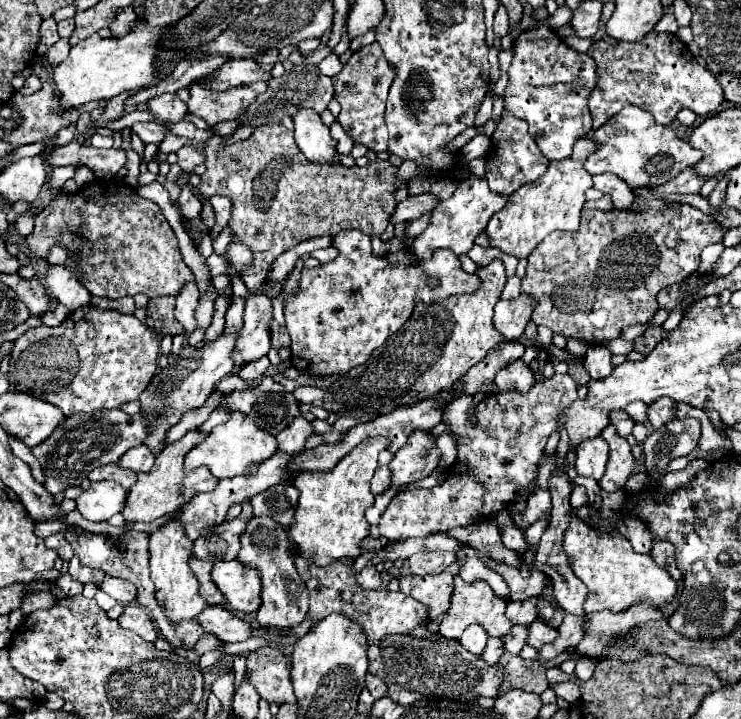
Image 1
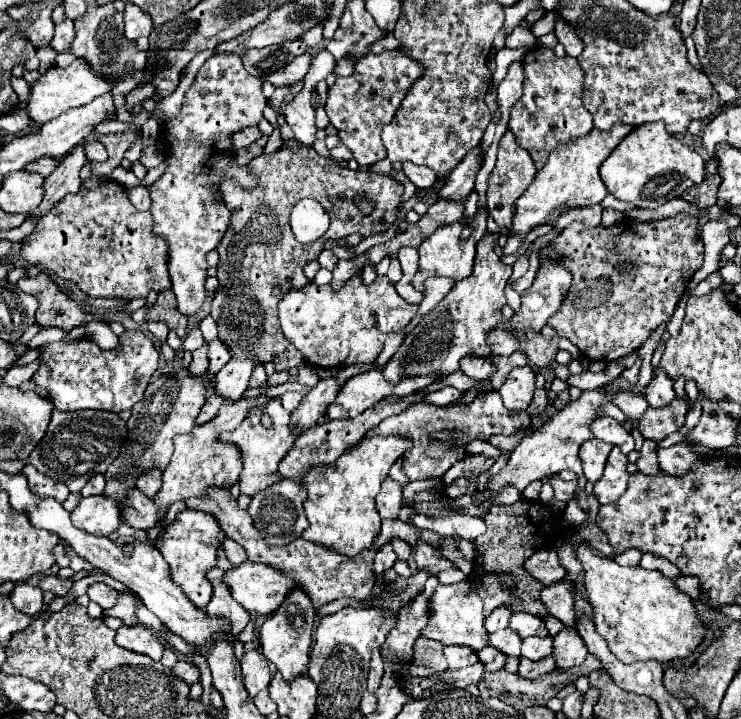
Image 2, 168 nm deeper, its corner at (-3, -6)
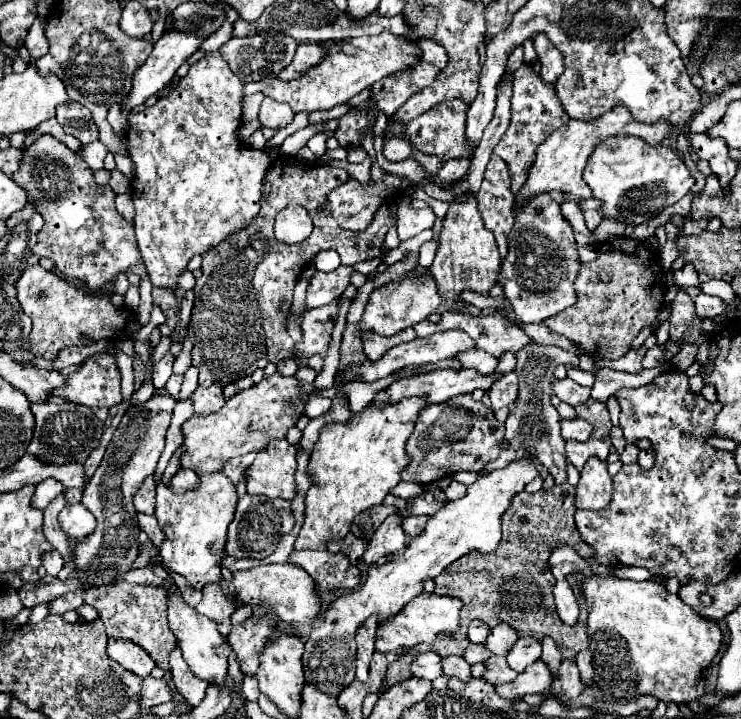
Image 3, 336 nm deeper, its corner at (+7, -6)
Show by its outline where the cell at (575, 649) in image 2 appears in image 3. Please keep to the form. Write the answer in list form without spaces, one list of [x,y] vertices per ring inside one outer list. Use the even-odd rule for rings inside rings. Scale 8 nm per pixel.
[[[537,660],[525,672],[521,672],[513,682],[495,686],[495,692],[501,698],[519,698],[525,694],[541,694],[549,690],[551,684],[553,684],[553,678],[549,668],[541,660]]]

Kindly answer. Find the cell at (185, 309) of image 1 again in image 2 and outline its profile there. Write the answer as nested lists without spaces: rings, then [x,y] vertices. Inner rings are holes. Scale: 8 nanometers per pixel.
[[[213,54],[197,72],[197,78],[189,92],[185,94],[183,108],[177,118],[167,122],[161,130],[161,136],[169,140],[169,152],[171,152],[171,164],[167,168],[167,174],[163,174],[153,186],[151,186],[151,216],[155,220],[153,232],[157,236],[163,236],[169,244],[169,274],[173,282],[173,292],[177,296],[177,308],[183,316],[193,316],[201,310],[207,290],[207,254],[217,248],[221,242],[227,226],[229,226],[229,210],[223,204],[221,198],[213,196],[213,186],[217,186],[223,178],[233,178],[243,188],[253,188],[257,184],[257,178],[251,174],[247,166],[237,166],[233,162],[233,146],[231,136],[247,126],[255,126],[255,120],[263,118],[263,108],[267,106],[265,96],[261,94],[263,82],[255,76],[251,76],[245,68],[239,56],[235,54]]]

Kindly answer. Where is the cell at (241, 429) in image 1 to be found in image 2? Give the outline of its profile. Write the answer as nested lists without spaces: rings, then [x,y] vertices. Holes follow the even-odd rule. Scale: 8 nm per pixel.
[[[273,398],[265,406],[263,412],[267,412],[271,416],[271,420],[273,420],[271,428],[263,428],[259,424],[259,416],[247,416],[243,420],[243,424],[239,424],[239,428],[219,436],[219,442],[233,444],[235,448],[239,448],[239,454],[241,454],[241,460],[243,460],[239,486],[241,486],[241,492],[247,494],[247,496],[253,496],[259,490],[263,490],[263,488],[267,488],[267,486],[271,486],[273,482],[279,480],[279,476],[275,474],[277,472],[277,464],[289,452],[289,448],[293,446],[295,438],[299,436],[299,432],[295,432],[295,428],[289,428],[289,412],[283,408],[281,398]]]

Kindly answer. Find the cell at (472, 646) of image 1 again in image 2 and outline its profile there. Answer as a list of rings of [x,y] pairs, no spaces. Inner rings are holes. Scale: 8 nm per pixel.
[[[445,646],[443,652],[449,668],[465,668],[479,660],[477,652],[471,652],[471,648],[463,648],[463,646]]]

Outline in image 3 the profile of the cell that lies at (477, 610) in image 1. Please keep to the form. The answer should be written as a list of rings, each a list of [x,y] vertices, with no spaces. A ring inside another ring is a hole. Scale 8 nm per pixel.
[[[421,592],[421,596],[415,596],[393,620],[379,620],[377,626],[377,652],[395,652],[399,648],[411,648],[419,642],[435,642],[437,634],[447,630],[453,632],[459,628],[459,612],[461,612],[461,600],[451,596],[439,596]]]

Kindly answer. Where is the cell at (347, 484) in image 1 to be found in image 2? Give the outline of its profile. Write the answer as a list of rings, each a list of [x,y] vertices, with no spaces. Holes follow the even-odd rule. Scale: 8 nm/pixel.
[[[398,436],[363,438],[355,450],[342,454],[333,466],[313,468],[303,480],[303,486],[307,488],[303,506],[309,520],[303,538],[345,556],[357,556],[365,548],[371,548],[381,532],[381,516],[375,508],[375,496],[393,462],[397,462],[409,448],[411,442]]]

